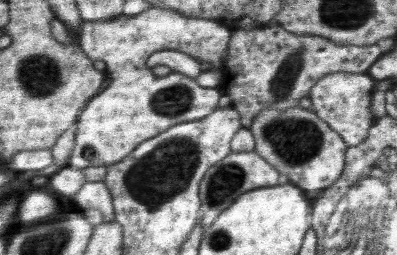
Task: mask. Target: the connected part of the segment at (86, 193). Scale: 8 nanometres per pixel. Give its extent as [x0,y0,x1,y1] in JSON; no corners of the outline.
[73,181,115,221]

